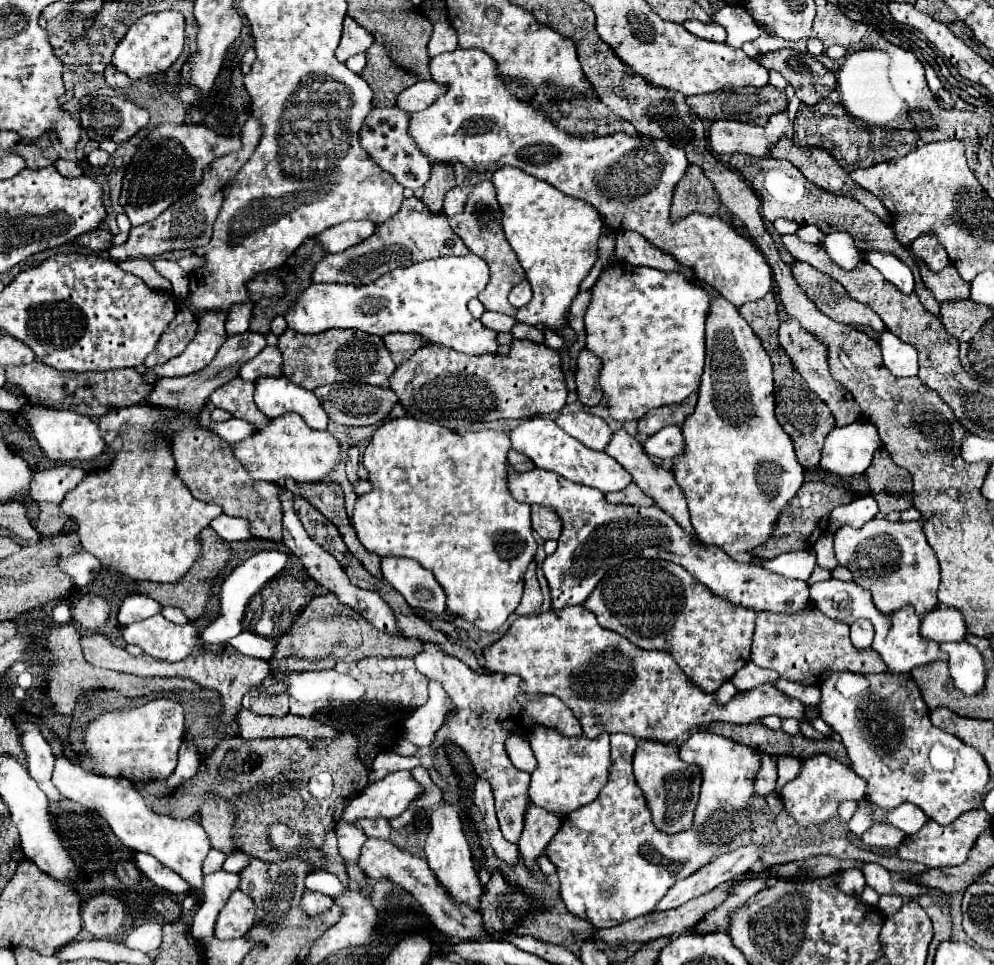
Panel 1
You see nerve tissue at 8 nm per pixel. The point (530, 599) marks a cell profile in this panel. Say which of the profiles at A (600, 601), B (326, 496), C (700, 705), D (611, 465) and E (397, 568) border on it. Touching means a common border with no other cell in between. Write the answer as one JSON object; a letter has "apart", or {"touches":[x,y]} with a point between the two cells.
{"A":"apart","B":"apart","C":{"touches":[526,615]},"D":"apart","E":"apart"}

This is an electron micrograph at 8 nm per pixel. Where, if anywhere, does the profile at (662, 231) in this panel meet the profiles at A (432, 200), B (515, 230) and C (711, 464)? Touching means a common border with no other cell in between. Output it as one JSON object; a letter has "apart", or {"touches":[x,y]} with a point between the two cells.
{"A":{"touches":[441,162]},"B":{"touches":[552,187]},"C":{"touches":[726,299]}}

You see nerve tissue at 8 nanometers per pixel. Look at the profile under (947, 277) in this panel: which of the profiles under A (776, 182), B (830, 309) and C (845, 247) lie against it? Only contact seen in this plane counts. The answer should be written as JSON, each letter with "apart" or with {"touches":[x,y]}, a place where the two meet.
{"A":{"touches":[926,286]},"B":"apart","C":"apart"}

